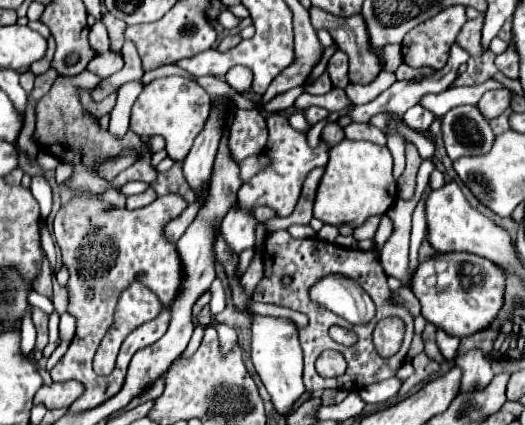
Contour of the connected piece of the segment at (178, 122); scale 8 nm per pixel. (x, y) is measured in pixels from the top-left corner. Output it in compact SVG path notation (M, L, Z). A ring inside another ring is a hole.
M162 77L144 87L130 113L130 129L138 137L162 135L166 139L168 157L182 161L200 133L210 109L210 95L192 79L184 77Z

